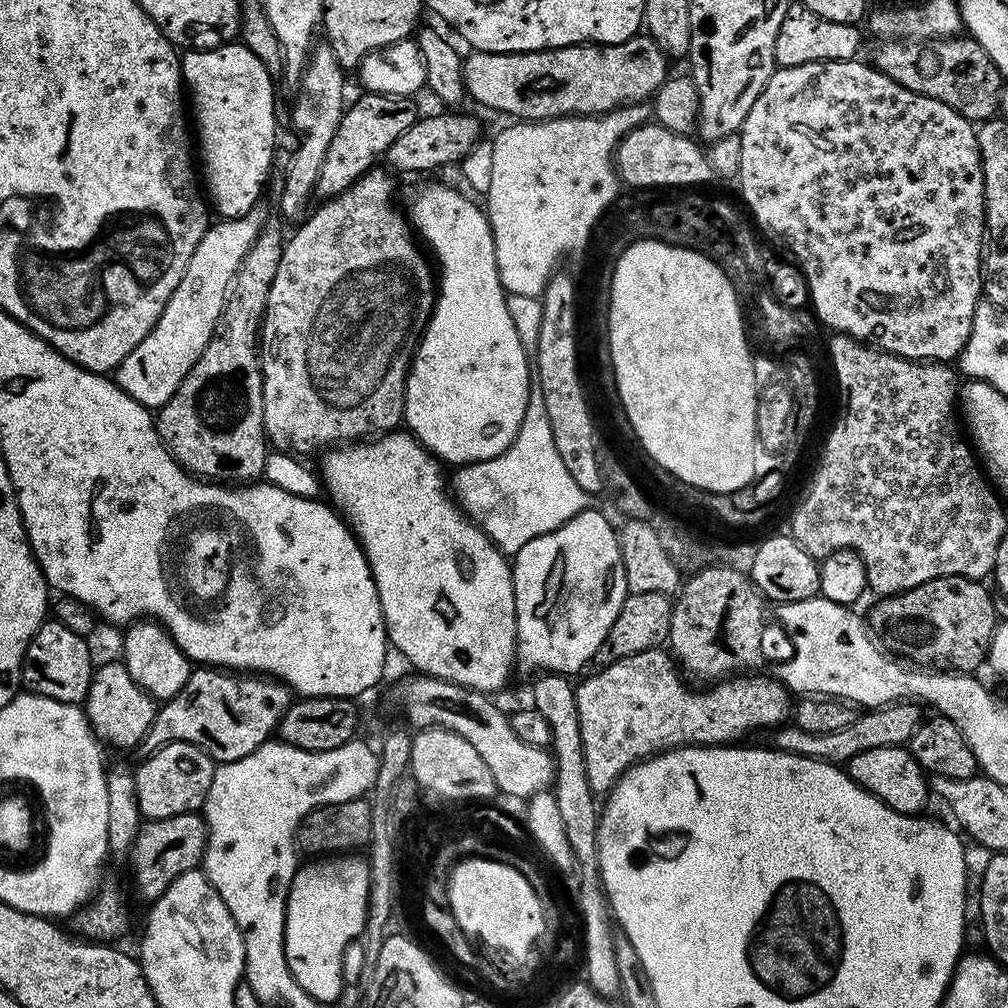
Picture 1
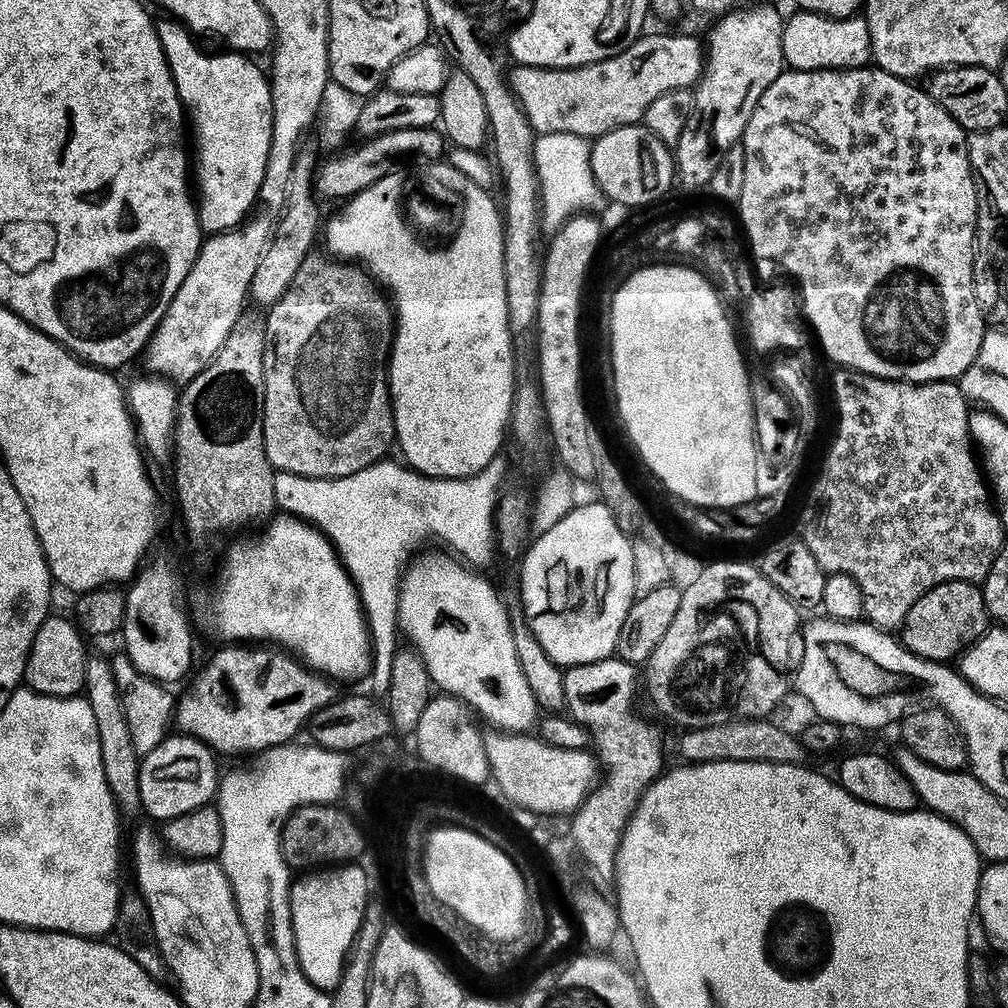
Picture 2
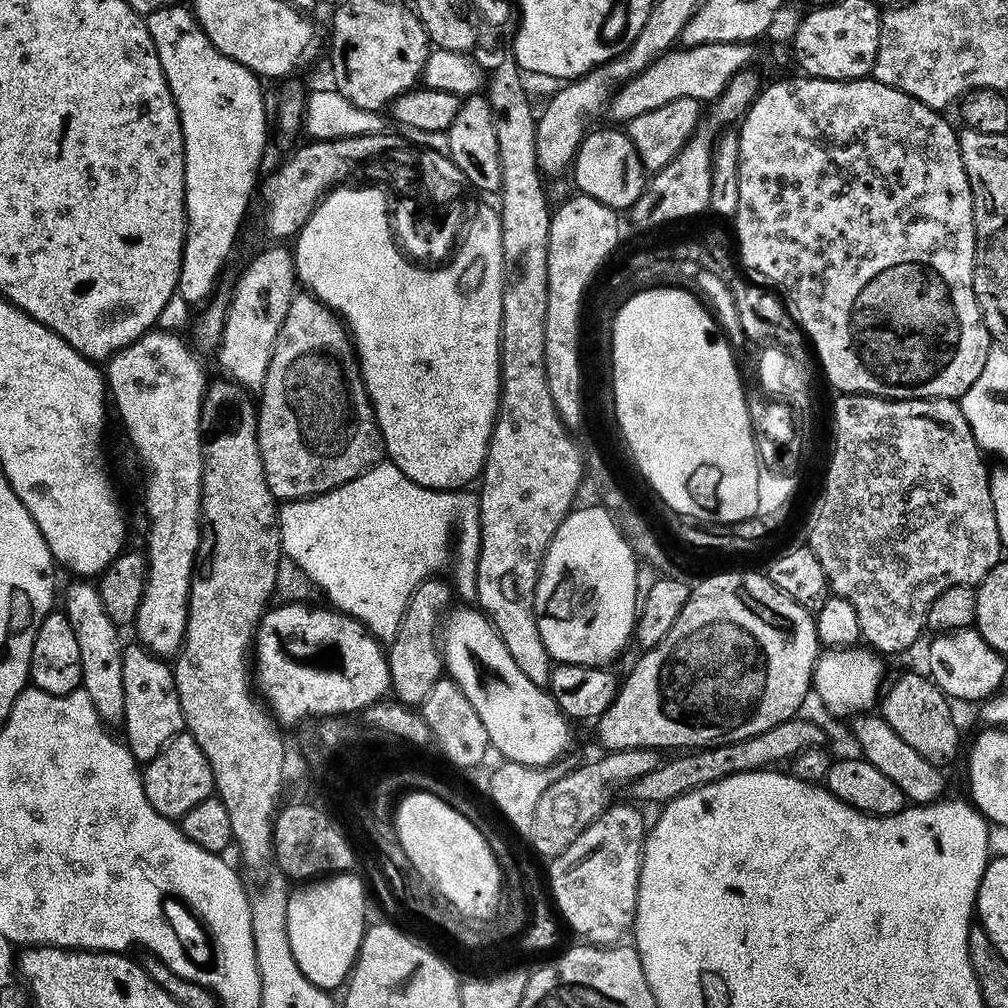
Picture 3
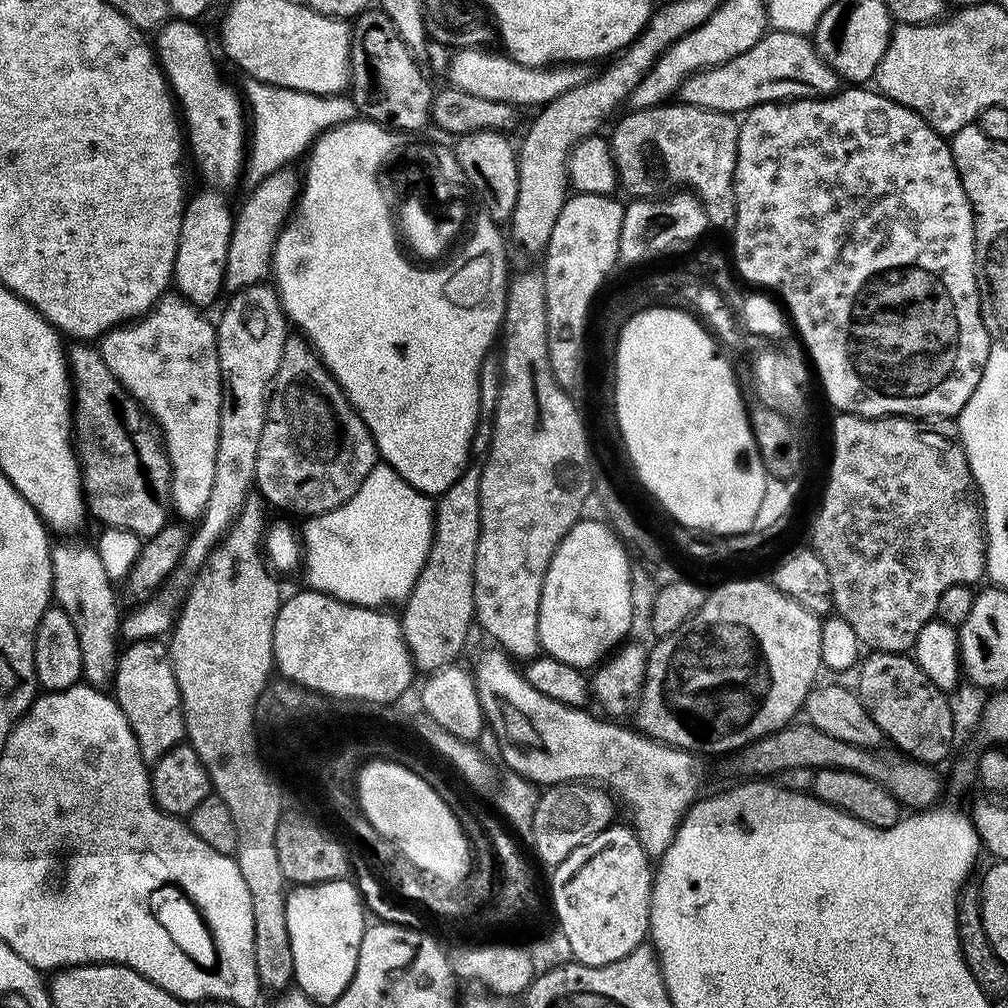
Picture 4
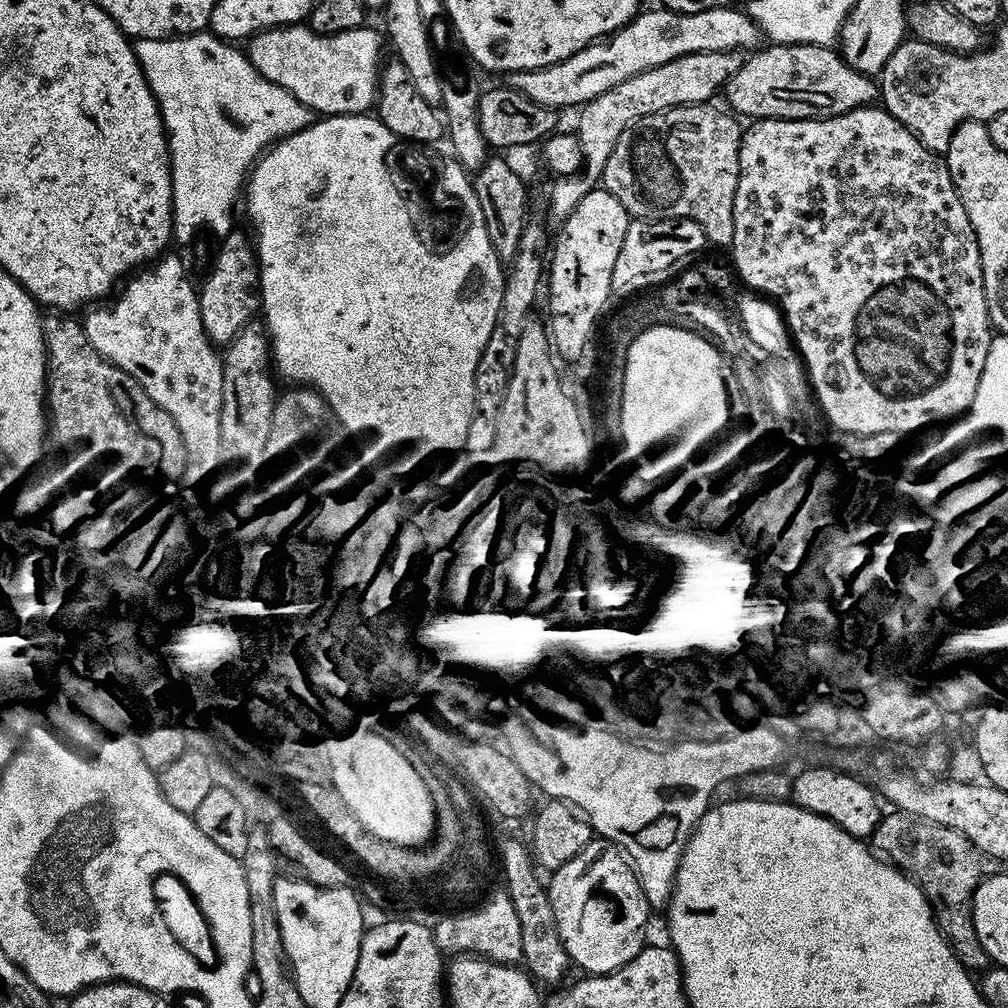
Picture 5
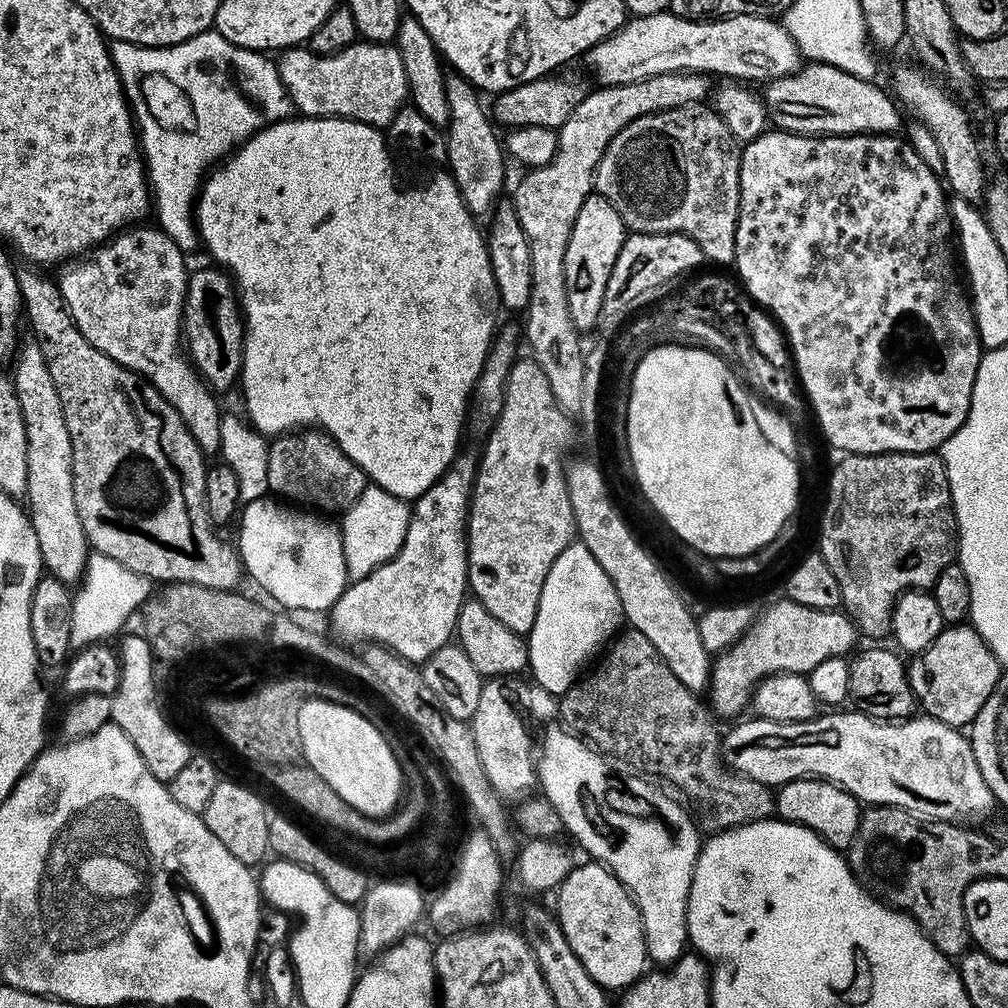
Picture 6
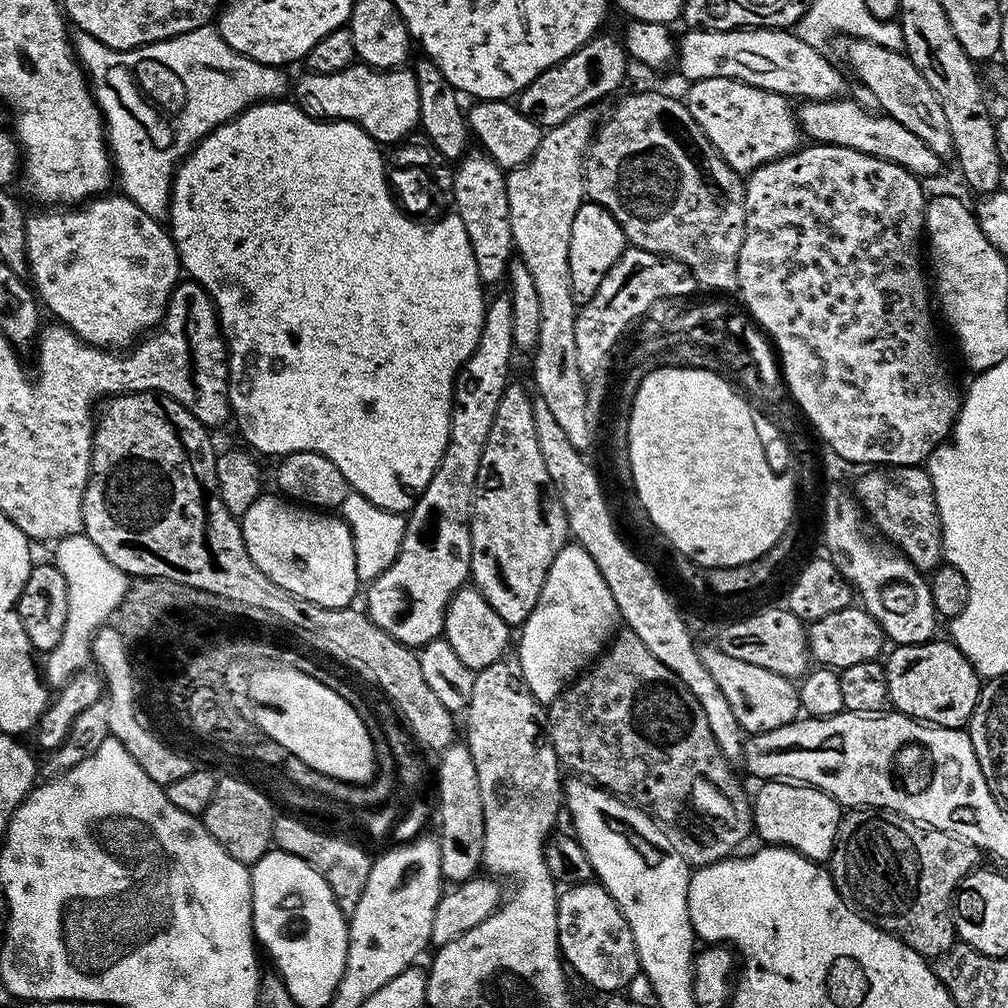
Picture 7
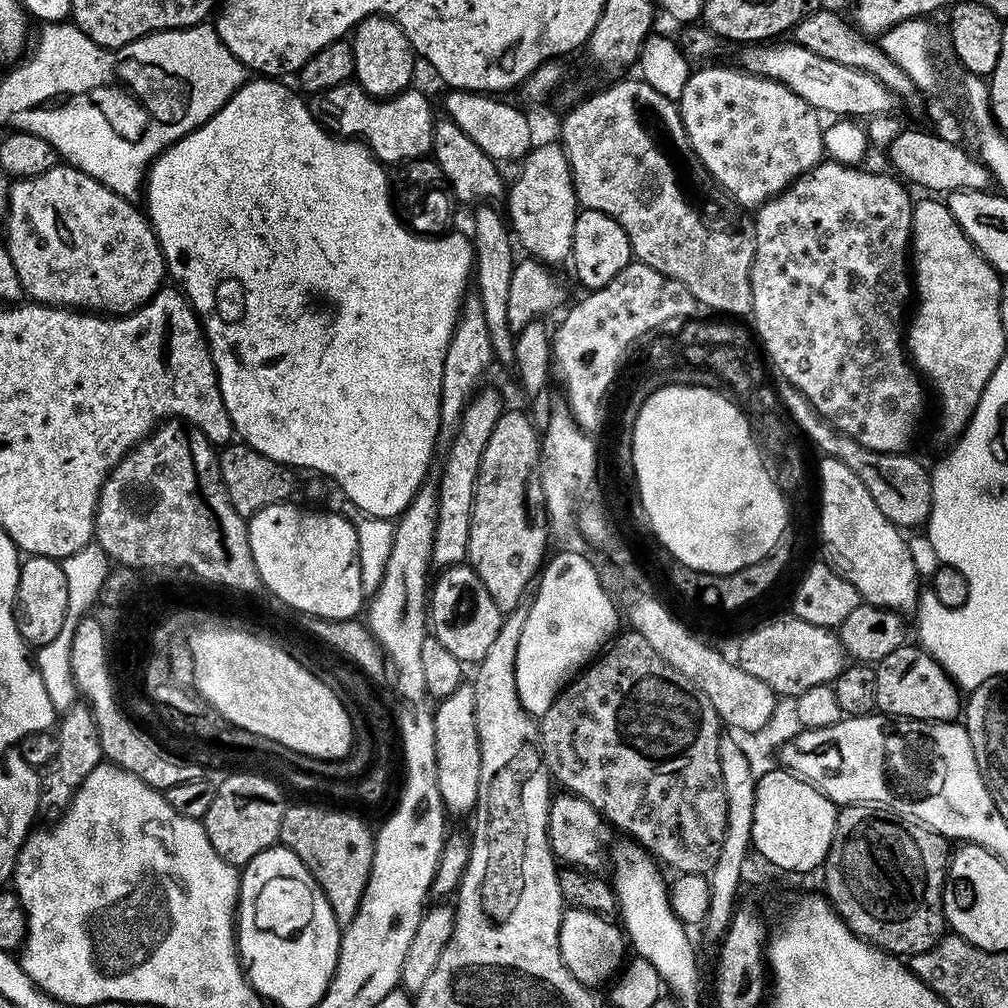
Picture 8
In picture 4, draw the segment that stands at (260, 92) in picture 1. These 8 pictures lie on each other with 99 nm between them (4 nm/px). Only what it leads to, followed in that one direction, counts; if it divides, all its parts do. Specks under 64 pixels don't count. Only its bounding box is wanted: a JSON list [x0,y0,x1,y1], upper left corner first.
[154,20,246,310]

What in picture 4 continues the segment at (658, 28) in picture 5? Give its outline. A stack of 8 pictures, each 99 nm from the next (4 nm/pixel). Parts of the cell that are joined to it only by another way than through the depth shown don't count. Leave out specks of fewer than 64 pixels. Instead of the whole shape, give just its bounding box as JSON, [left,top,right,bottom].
[447,47,590,110]

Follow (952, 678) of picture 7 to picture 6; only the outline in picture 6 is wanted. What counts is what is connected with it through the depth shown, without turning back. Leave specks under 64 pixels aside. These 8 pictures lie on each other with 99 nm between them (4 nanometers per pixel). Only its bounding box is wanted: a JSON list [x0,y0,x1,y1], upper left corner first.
[907,622,1002,729]

